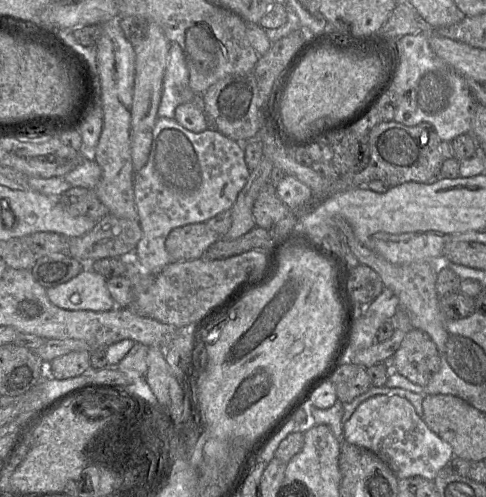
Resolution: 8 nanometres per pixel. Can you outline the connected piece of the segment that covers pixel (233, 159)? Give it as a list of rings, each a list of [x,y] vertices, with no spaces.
[[[162,117],[162,118],[157,118],[152,134],[153,134],[153,139],[152,139],[152,145],[149,153],[148,161],[143,168],[141,168],[139,171],[135,173],[134,180],[133,180],[134,201],[139,216],[139,223],[142,229],[142,237],[138,242],[133,255],[129,258],[122,258],[122,259],[127,259],[128,261],[136,261],[147,271],[151,273],[159,273],[164,267],[166,267],[169,263],[171,263],[171,257],[169,256],[169,253],[167,252],[165,246],[165,241],[169,233],[173,229],[184,225],[205,223],[210,218],[217,215],[218,213],[221,213],[226,210],[230,210],[233,204],[235,203],[239,192],[246,185],[249,178],[250,170],[248,169],[244,159],[244,147],[242,143],[239,143],[231,138],[226,137],[225,135],[221,134],[213,127],[209,127],[200,133],[194,133],[184,128],[175,119]]]

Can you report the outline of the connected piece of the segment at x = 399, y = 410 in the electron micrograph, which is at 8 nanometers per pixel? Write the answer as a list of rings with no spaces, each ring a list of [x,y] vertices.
[[[376,395],[360,404],[343,425],[343,441],[374,453],[388,465],[398,480],[422,477],[433,481],[454,457],[452,447],[433,433],[417,415],[413,405],[400,396]]]

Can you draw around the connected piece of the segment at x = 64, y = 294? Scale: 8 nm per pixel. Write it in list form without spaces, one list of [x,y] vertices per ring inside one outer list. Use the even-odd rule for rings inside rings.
[[[88,265],[68,282],[47,288],[46,293],[54,305],[65,310],[109,311],[116,307],[115,301],[112,299],[107,288],[107,279],[93,271]]]

